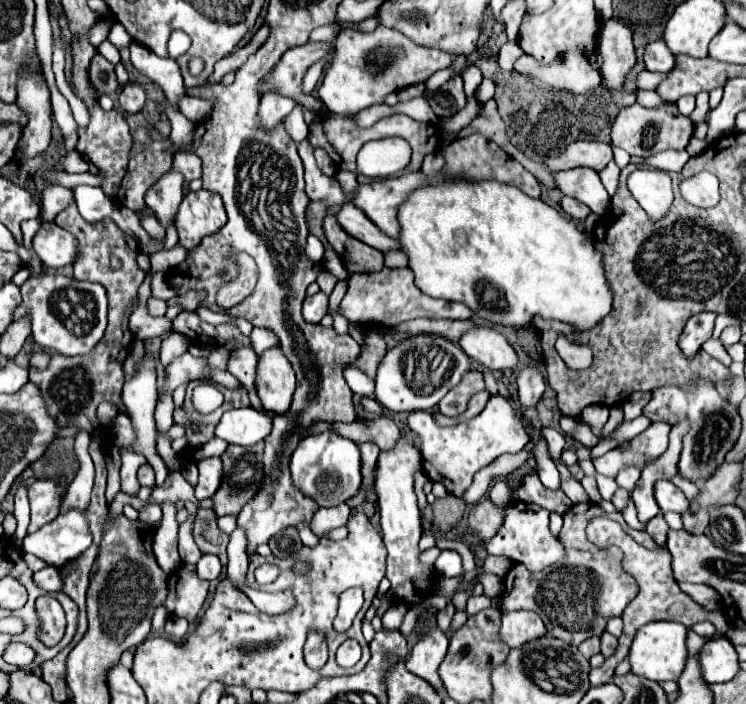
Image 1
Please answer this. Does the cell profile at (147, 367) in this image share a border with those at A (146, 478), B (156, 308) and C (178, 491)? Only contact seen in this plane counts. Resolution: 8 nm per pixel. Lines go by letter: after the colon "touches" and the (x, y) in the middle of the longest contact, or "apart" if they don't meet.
A: touches (154, 472)
B: apart
C: touches (164, 482)

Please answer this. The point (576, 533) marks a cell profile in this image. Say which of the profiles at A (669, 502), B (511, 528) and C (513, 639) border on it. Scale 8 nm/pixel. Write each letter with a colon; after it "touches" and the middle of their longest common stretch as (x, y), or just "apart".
A: apart
B: touches (549, 564)
C: touches (534, 612)

